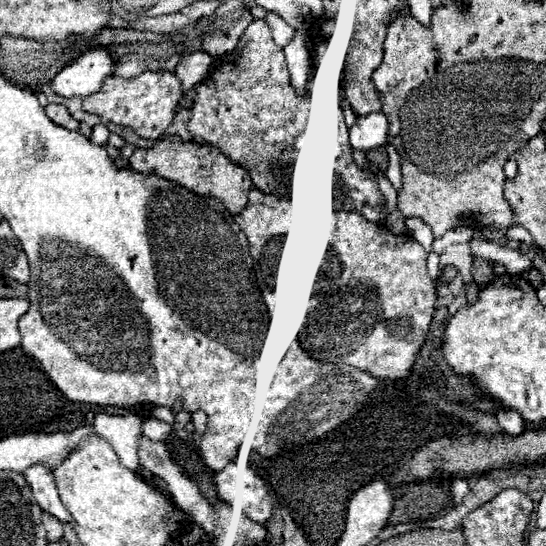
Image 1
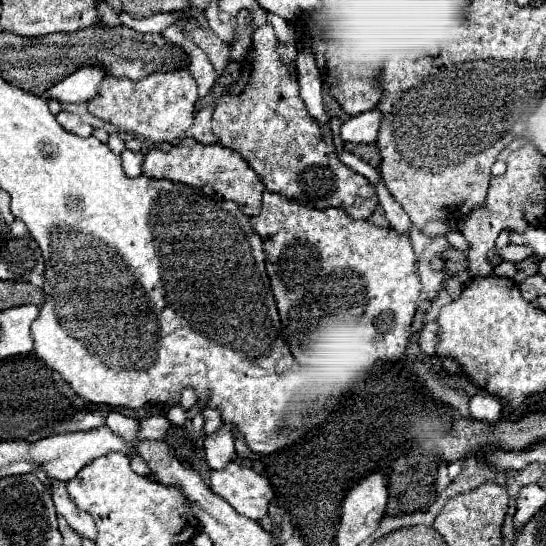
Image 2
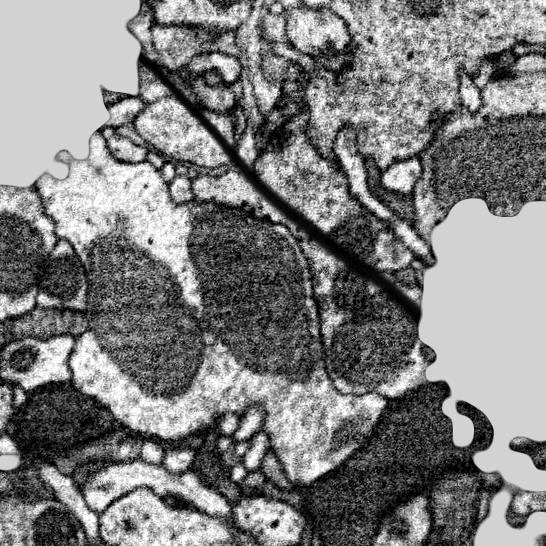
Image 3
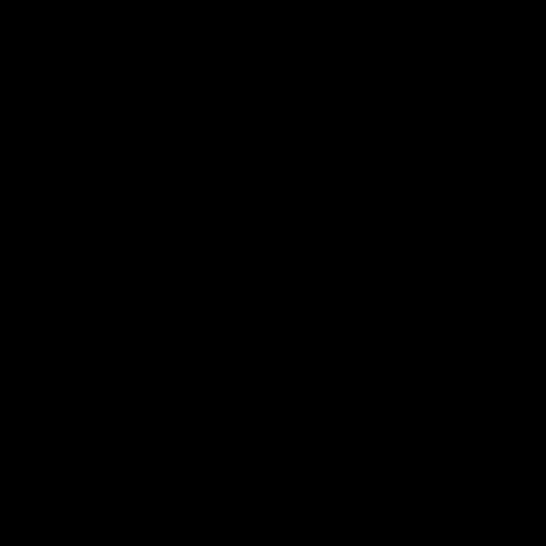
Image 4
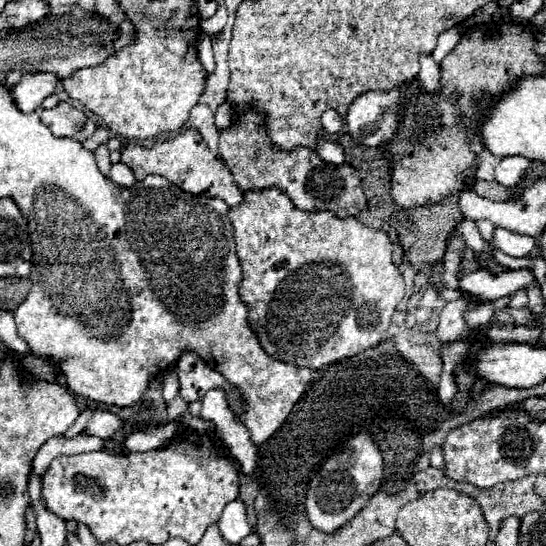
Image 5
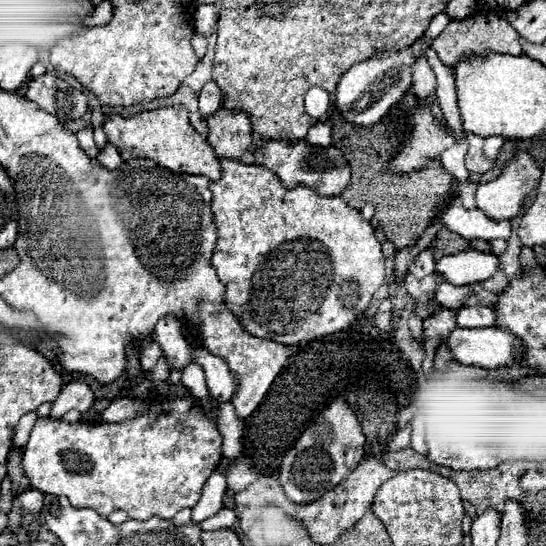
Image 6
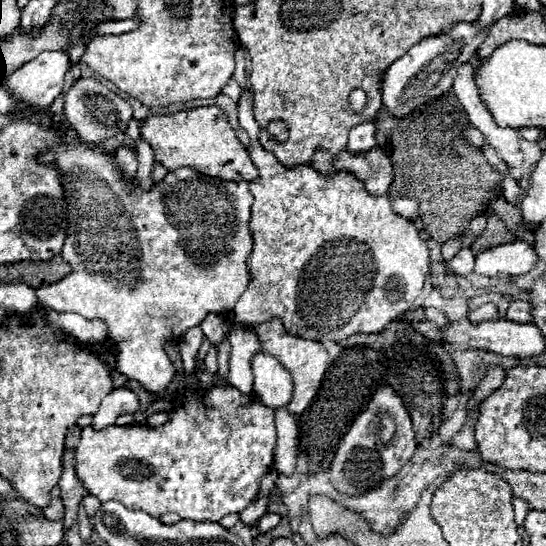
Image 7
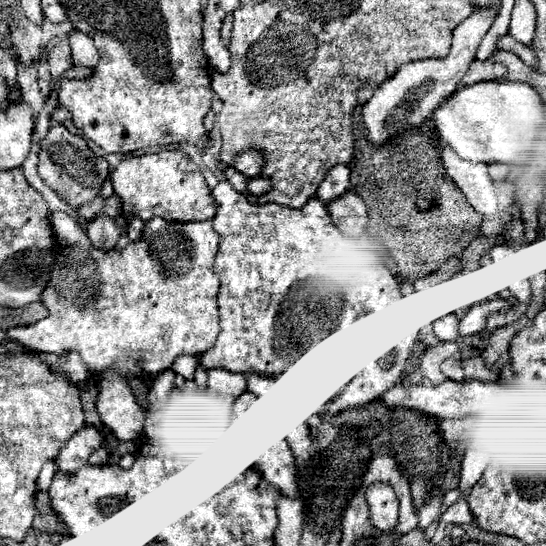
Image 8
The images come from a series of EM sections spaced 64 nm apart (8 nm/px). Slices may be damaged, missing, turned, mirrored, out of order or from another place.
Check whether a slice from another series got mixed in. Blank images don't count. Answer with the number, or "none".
none

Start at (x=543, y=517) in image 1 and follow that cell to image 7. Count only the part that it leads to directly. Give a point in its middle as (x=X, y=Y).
(x=542, y=532)

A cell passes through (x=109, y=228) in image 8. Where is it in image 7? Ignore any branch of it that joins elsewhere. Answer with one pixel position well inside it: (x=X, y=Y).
(x=127, y=158)

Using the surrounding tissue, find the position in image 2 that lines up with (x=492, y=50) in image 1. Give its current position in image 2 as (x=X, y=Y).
(x=489, y=49)

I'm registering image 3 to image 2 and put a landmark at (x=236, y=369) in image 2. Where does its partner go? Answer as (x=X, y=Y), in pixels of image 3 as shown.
(x=278, y=398)

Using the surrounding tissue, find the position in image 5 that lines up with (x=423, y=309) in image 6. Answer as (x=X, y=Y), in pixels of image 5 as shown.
(x=442, y=329)

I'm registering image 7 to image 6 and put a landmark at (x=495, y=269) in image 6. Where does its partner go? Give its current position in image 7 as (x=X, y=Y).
(x=539, y=262)

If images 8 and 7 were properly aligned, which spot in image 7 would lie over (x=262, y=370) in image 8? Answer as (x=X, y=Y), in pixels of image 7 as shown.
(x=289, y=330)

